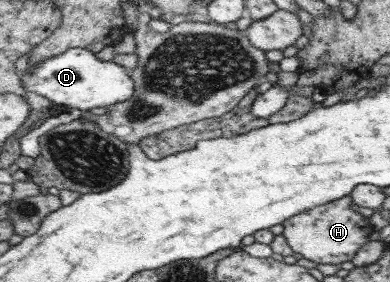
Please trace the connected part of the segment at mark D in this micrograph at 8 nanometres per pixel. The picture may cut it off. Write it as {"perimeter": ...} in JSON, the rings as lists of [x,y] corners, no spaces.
{"perimeter":[[[71,48],[61,55],[43,60],[35,67],[24,71],[22,80],[26,90],[48,97],[55,104],[67,108],[76,108],[84,113],[98,107],[108,108],[117,102],[134,97],[135,82],[125,73],[125,67],[113,60],[100,61],[95,52],[83,48]]]}

